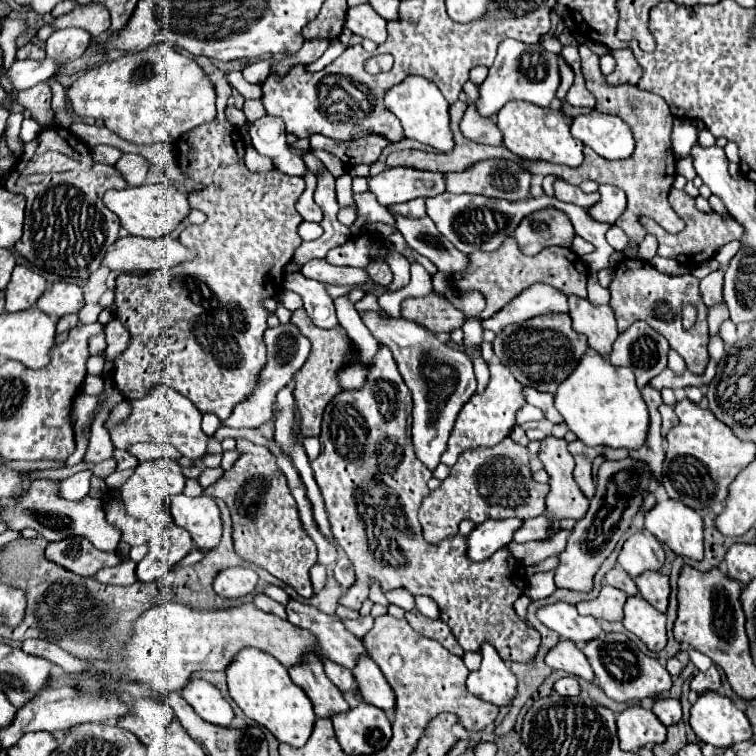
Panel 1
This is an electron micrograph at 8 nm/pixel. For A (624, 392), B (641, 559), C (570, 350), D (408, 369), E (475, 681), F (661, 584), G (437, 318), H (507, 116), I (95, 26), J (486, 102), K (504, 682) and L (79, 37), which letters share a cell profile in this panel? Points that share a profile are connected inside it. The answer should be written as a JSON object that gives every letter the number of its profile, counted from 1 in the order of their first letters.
{"A":1,"B":2,"C":3,"D":4,"E":5,"F":6,"G":7,"H":8,"I":9,"J":10,"K":5,"L":11}

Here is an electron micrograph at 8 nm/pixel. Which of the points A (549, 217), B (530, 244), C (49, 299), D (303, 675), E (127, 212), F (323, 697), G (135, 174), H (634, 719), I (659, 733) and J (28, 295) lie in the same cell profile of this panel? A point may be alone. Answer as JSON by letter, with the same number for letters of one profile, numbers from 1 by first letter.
{"A":1,"B":1,"C":2,"D":3,"E":4,"F":3,"G":5,"H":6,"I":6,"J":7}

